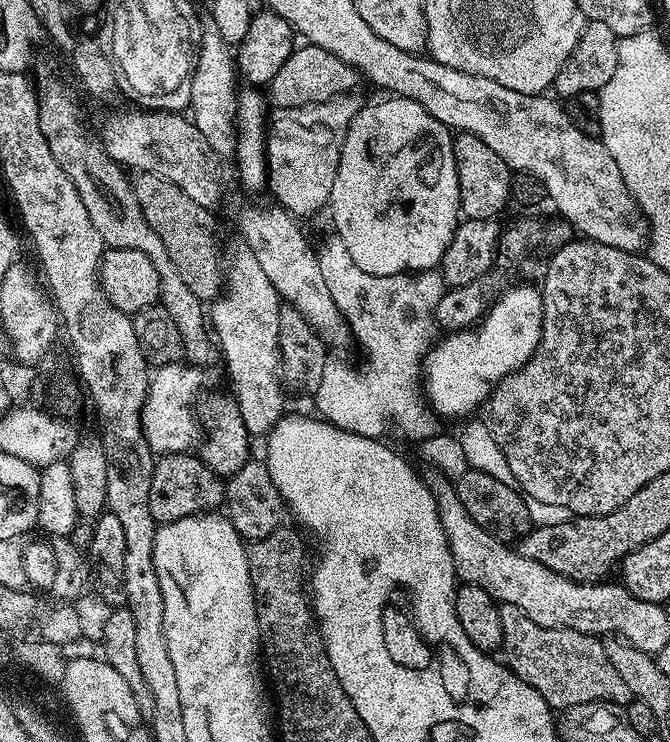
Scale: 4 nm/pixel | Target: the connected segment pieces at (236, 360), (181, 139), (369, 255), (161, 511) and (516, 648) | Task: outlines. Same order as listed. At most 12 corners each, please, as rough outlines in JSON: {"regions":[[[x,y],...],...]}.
{"regions":[[[247,246],[210,328],[248,434],[285,415],[282,301]],[[116,112],[98,135],[125,169],[211,209],[221,157],[187,115]],[[404,96],[361,107],[332,228],[374,275],[454,238],[453,133]],[[199,455],[153,465],[158,524],[217,509],[224,482]],[[501,611],[503,659],[553,710],[632,691],[603,639]]]}

